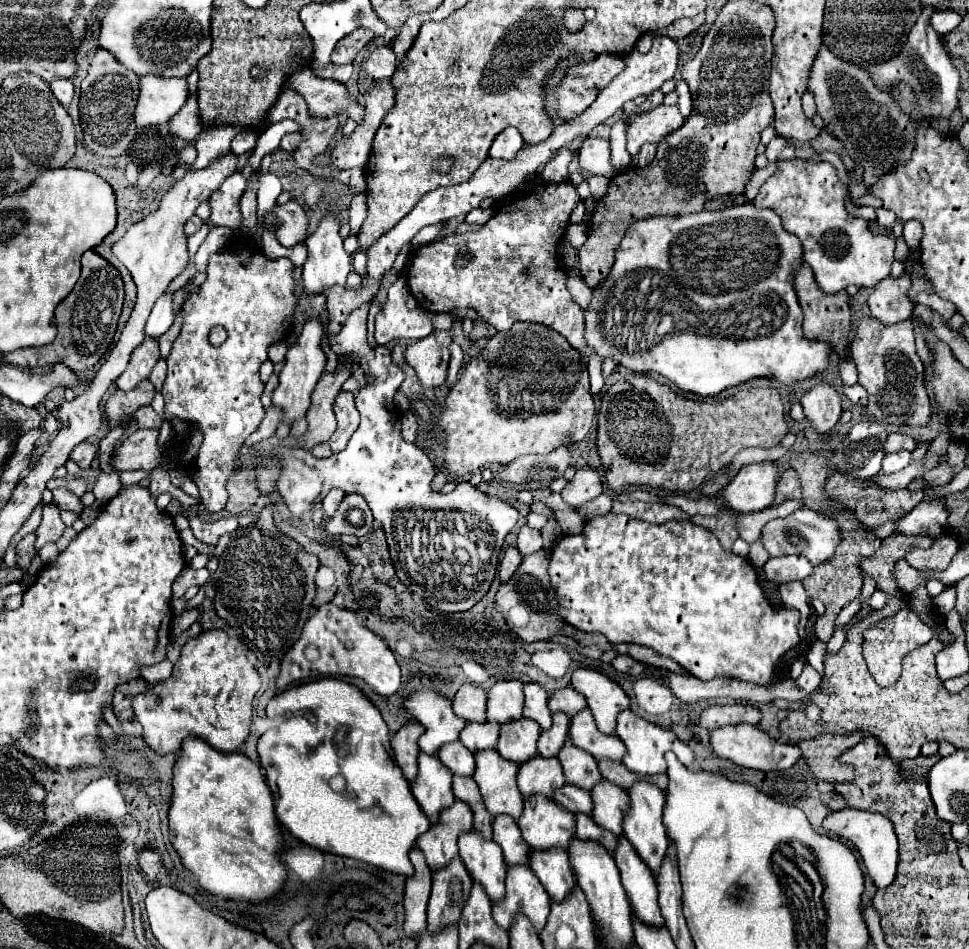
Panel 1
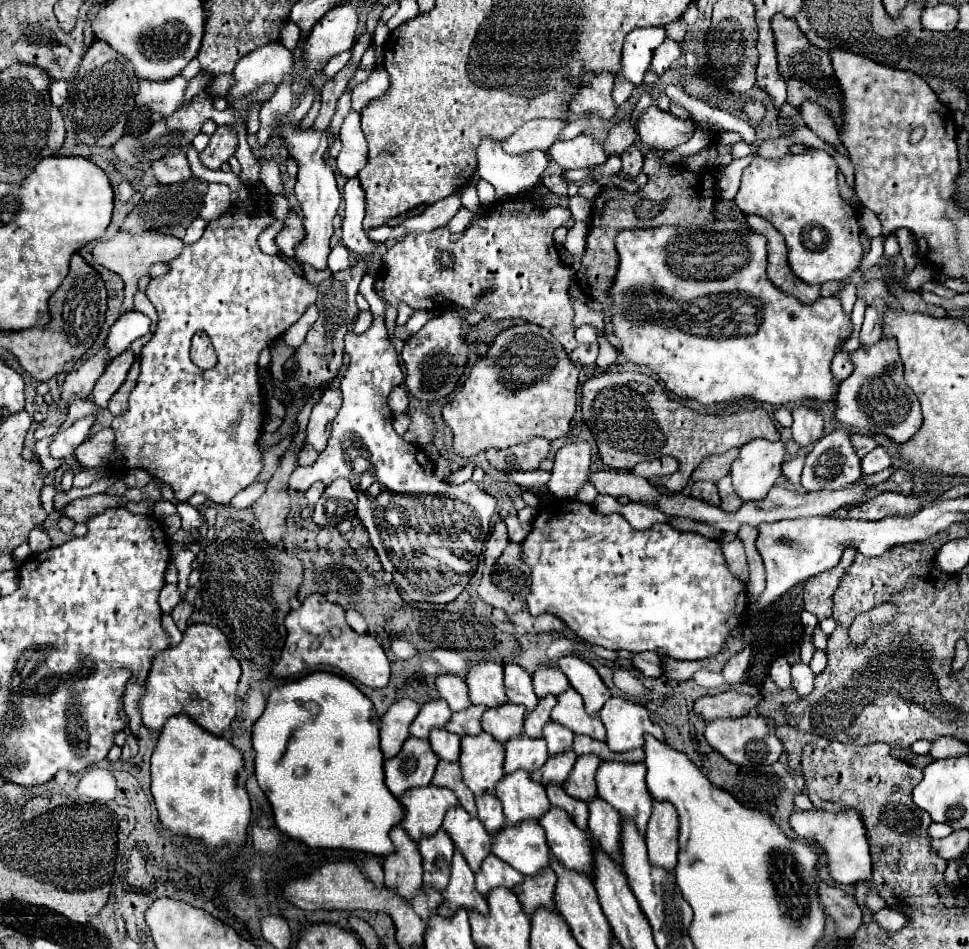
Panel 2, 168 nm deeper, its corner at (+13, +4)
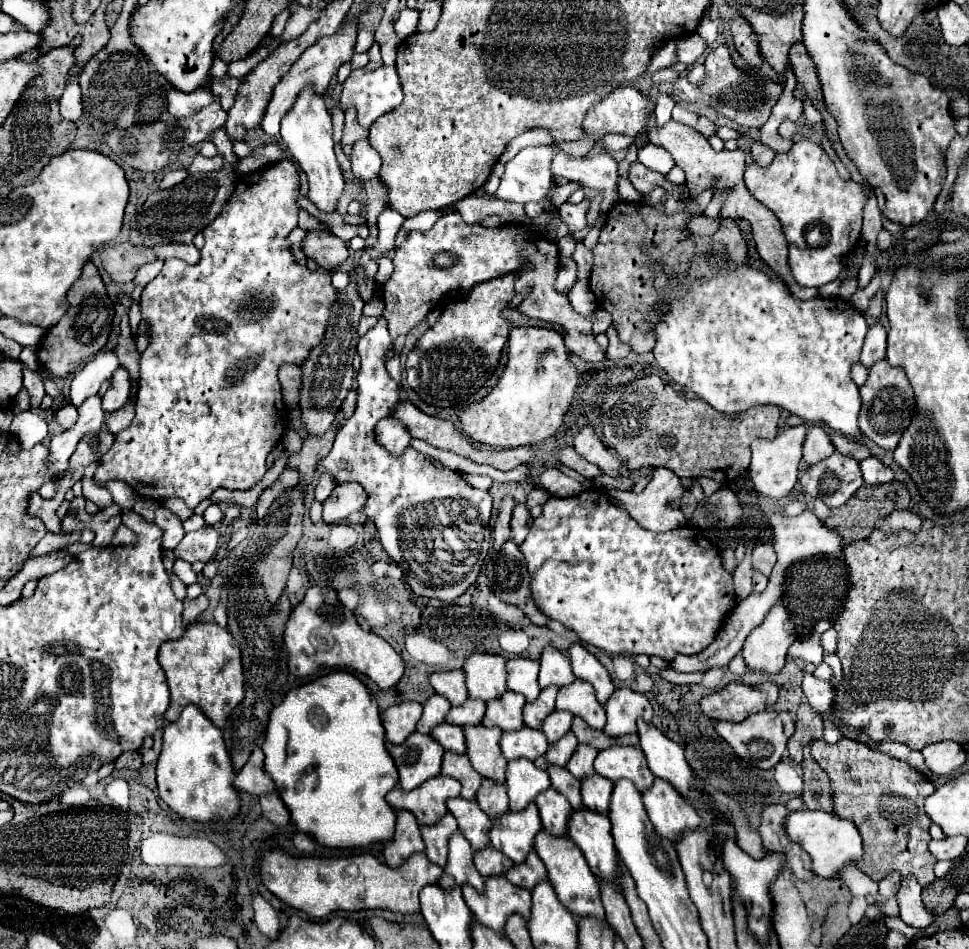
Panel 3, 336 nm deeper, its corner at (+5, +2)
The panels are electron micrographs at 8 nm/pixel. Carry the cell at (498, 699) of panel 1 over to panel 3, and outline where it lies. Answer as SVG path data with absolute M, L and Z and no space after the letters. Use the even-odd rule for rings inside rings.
M472 654L464 662L466 688L470 698L496 700L506 688L506 658L496 654Z

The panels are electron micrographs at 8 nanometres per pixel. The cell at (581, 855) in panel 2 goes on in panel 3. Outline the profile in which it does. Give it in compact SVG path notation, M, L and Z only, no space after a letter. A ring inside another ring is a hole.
M548 790L544 794L540 794L536 800L536 806L540 810L540 818L544 832L548 832L550 836L558 836L558 838L566 838L568 836L568 822L572 816L572 806L568 804L568 800L564 800L564 796L560 796L556 790Z

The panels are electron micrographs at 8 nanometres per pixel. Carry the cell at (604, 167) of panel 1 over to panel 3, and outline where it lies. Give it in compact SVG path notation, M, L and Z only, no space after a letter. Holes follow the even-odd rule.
M558 152L552 160L552 174L564 180L576 180L584 188L594 188L598 192L606 192L600 208L608 212L614 202L620 200L616 190L618 180L618 166L610 152L598 152L590 158L574 158L566 152Z

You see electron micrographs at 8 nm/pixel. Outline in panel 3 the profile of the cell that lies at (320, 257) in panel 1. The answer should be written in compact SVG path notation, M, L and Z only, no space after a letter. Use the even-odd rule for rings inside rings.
M306 88L298 96L298 100L292 106L292 110L288 112L288 116L284 116L282 128L280 128L280 138L282 138L282 144L284 144L286 152L298 162L298 166L308 176L308 184L310 184L308 200L318 210L322 210L326 214L336 212L338 202L344 194L344 176L342 176L342 170L336 162L336 156L334 156L332 120L330 120L330 112L324 104L324 96Z

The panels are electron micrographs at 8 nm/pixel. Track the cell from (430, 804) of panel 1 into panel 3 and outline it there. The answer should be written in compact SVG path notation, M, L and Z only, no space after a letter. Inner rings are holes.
M414 732L400 746L388 744L388 752L400 774L400 788L406 792L440 774L444 748L440 748L440 744L428 734Z

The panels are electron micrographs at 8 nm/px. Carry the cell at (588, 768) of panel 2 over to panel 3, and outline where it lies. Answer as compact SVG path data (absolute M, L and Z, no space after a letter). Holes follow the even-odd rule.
M580 744L576 748L576 756L572 756L572 760L568 762L568 772L572 772L572 776L576 776L578 780L584 780L588 776L594 776L594 760L598 756L596 748L588 748L586 744Z

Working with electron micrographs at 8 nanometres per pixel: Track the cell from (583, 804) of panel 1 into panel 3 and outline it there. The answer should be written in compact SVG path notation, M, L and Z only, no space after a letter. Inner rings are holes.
M570 732L570 736L566 736L564 740L560 740L556 746L550 746L548 748L548 752L546 752L548 764L550 766L562 766L564 768L570 762L572 754L576 752L576 746L578 746L578 740Z

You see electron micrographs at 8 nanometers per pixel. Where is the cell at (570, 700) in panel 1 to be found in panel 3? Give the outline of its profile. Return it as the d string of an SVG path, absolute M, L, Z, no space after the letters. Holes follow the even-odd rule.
M546 646L540 658L540 676L538 676L538 684L540 688L548 688L548 686L568 686L572 684L576 678L570 670L570 660L566 658L566 654L558 652L552 646Z

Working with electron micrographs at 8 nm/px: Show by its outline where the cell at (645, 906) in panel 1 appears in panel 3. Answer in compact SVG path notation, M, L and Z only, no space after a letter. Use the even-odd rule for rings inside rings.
M592 776L592 780L582 782L582 802L588 810L608 814L610 798L612 798L614 784L610 780L604 780L602 776Z

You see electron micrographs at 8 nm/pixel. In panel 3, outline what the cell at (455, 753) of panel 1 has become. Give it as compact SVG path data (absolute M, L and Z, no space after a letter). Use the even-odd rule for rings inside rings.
M440 724L436 728L432 728L432 738L440 742L440 746L444 750L452 750L454 754L464 754L466 752L466 738L464 738L464 730L456 728L452 724Z

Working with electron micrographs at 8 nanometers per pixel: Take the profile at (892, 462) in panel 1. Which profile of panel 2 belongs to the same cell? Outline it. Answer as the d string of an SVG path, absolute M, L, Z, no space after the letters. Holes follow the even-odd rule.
M882 446L874 448L872 452L868 452L862 458L862 472L864 474L876 474L876 472L888 468L888 466L890 466L890 456L888 456L888 452Z

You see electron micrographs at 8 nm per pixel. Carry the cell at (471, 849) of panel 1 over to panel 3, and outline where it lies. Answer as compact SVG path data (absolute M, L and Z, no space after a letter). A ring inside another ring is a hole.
M452 798L448 800L446 806L458 820L458 828L472 844L472 850L474 852L484 850L490 844L492 820L480 810L480 806L474 800L464 800L464 798Z

